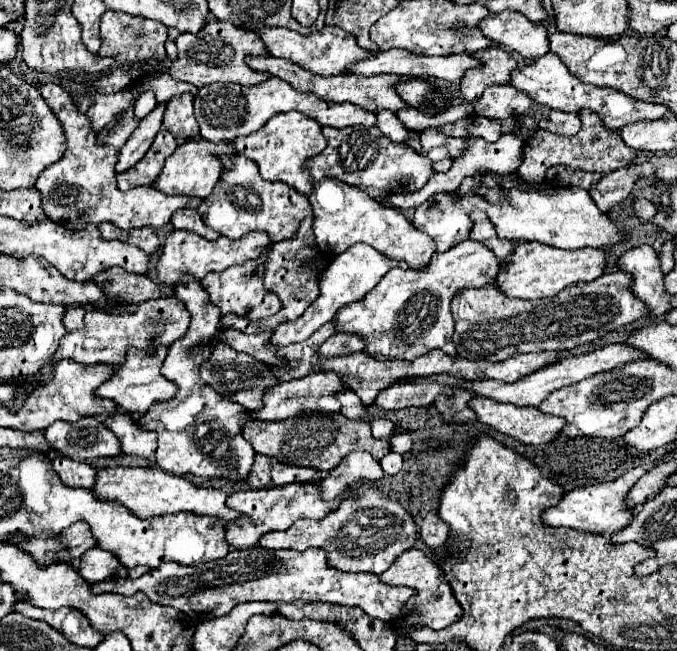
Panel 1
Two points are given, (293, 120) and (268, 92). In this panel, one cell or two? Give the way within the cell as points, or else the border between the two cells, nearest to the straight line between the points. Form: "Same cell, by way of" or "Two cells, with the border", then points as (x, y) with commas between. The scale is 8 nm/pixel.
Two cells, with the border (232, 142), (241, 136), (255, 133), (276, 113), (291, 110), (300, 111), (305, 116), (316, 120), (321, 126)

